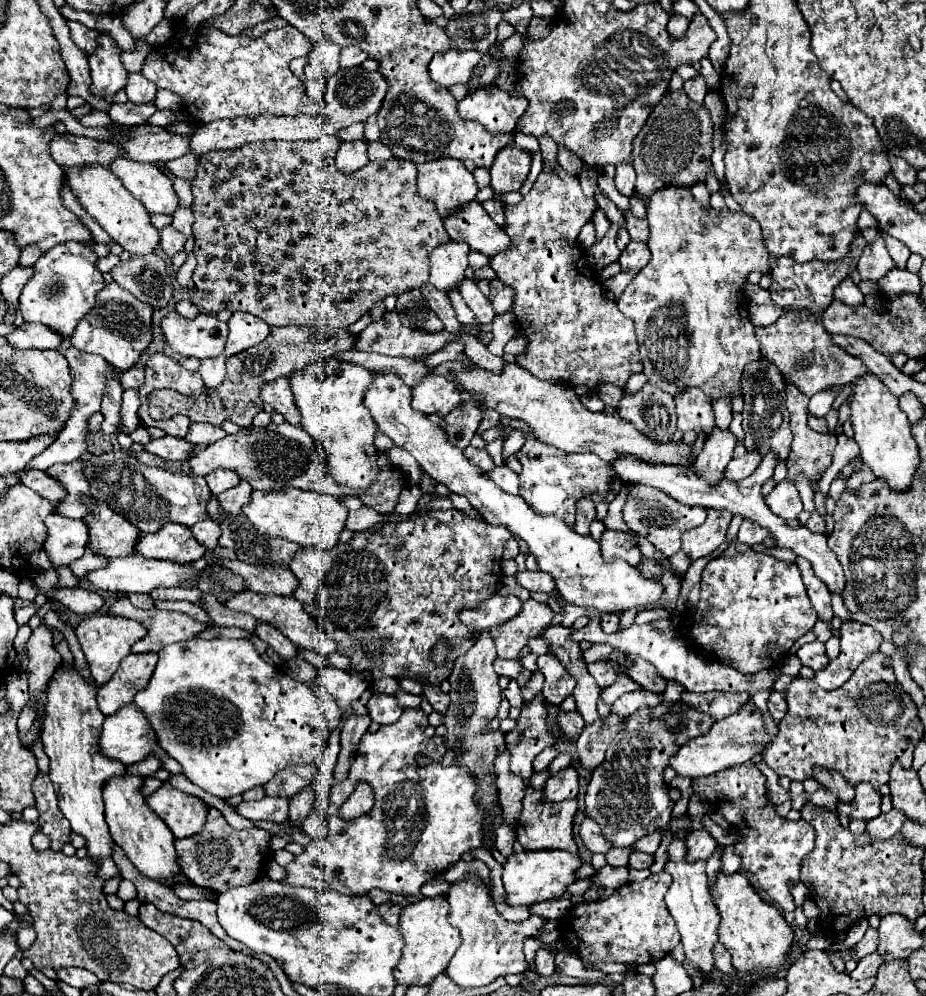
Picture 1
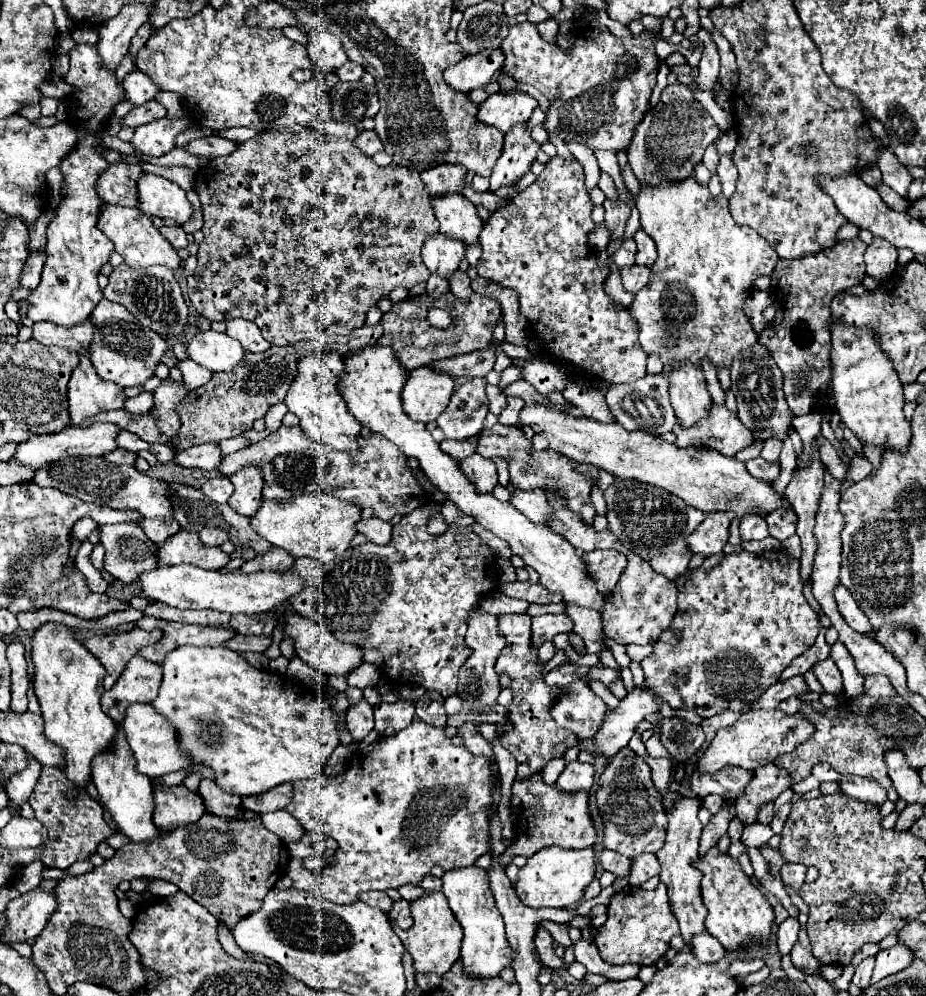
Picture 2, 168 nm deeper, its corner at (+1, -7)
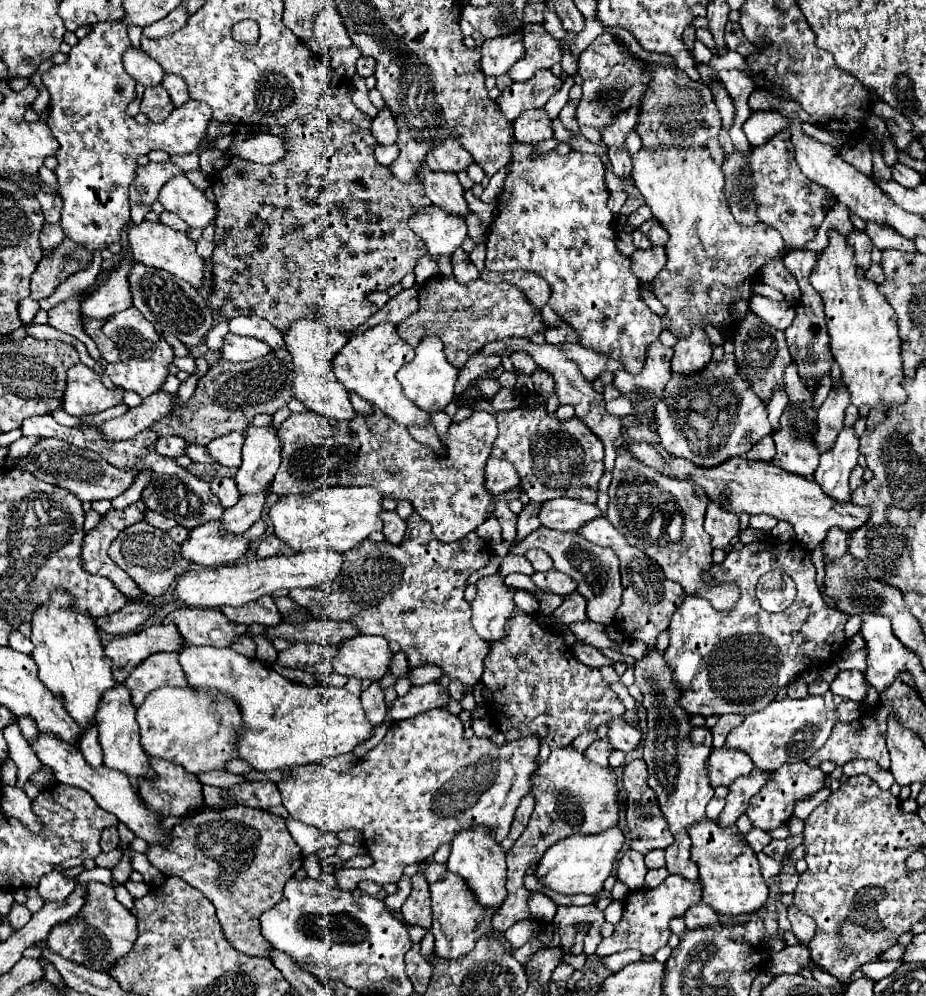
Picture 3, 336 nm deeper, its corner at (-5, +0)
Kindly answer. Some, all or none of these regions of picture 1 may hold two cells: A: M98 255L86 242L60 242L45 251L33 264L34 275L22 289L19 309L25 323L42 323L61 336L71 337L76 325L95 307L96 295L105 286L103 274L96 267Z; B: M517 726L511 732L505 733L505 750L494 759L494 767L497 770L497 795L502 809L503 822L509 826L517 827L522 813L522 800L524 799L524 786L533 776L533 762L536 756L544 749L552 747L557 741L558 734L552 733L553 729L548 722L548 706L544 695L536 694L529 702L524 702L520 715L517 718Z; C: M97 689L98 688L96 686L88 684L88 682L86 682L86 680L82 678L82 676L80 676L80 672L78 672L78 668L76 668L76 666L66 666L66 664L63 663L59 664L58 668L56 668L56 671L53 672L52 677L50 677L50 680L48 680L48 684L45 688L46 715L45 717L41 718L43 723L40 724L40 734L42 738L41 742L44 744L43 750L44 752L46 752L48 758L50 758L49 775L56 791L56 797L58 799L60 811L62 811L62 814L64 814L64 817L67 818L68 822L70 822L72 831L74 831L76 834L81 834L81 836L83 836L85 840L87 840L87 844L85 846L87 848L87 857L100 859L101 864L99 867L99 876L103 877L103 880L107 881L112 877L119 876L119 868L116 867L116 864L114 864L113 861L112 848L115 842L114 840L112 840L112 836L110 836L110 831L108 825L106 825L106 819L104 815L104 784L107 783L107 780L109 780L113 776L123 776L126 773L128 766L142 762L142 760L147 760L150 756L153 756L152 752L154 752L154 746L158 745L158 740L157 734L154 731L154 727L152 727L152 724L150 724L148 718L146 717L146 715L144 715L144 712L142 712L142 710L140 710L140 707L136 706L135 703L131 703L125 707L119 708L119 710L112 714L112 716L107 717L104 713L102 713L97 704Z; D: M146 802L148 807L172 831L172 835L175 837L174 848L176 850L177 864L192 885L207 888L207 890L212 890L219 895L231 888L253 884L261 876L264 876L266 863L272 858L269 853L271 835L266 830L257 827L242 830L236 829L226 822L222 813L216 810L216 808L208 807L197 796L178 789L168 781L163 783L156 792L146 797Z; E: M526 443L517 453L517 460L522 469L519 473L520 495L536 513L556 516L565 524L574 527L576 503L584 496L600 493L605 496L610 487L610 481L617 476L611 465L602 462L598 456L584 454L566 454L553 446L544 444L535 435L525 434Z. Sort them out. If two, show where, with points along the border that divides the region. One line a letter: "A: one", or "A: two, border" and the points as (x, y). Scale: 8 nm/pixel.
A: one
B: two, border (505, 749), (510, 755), (509, 769), (526, 781)
C: two, border (106, 716), (99, 733), (99, 750), (108, 757), (118, 759), (126, 767)
D: two, border (209, 807), (206, 819), (198, 831), (186, 837), (175, 839)
E: one

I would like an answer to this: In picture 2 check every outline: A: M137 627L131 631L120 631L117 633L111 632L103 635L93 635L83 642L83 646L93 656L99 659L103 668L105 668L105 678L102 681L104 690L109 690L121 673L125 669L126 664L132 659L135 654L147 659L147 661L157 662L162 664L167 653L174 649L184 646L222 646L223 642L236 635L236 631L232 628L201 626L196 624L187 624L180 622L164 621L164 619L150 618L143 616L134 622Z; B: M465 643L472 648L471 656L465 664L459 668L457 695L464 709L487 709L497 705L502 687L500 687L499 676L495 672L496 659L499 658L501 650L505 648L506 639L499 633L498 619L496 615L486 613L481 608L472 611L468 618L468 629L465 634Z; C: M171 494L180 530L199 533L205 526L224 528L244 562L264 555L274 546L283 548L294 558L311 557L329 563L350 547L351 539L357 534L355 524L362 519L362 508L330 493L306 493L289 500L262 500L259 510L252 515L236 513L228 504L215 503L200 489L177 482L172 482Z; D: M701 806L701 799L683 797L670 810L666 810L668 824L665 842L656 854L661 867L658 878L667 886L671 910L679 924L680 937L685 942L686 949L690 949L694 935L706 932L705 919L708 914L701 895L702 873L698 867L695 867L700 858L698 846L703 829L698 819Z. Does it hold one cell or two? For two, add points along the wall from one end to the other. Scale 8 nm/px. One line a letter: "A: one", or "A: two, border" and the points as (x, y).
A: two, border (136, 627), (144, 629), (156, 627), (162, 633), (156, 642), (143, 647), (137, 653)
B: one
C: two, border (250, 515), (250, 526), (272, 545)
D: one

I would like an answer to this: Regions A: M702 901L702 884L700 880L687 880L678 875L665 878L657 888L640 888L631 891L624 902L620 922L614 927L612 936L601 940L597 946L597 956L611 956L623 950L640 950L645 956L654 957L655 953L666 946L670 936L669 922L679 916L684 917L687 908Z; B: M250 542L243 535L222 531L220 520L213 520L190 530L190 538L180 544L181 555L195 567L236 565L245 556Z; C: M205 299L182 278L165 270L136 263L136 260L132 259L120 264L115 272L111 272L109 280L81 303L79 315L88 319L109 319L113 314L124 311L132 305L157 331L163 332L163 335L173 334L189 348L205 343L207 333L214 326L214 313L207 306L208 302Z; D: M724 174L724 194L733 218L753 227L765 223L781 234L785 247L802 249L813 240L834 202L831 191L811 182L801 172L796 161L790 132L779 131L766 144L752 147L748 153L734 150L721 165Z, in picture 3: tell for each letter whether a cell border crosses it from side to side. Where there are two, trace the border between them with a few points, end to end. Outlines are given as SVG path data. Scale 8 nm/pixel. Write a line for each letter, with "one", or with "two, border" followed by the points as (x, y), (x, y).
A: one
B: one
C: two, border (135, 262), (128, 273), (132, 304)
D: two, border (749, 152), (749, 168), (753, 179), (753, 202), (761, 222)

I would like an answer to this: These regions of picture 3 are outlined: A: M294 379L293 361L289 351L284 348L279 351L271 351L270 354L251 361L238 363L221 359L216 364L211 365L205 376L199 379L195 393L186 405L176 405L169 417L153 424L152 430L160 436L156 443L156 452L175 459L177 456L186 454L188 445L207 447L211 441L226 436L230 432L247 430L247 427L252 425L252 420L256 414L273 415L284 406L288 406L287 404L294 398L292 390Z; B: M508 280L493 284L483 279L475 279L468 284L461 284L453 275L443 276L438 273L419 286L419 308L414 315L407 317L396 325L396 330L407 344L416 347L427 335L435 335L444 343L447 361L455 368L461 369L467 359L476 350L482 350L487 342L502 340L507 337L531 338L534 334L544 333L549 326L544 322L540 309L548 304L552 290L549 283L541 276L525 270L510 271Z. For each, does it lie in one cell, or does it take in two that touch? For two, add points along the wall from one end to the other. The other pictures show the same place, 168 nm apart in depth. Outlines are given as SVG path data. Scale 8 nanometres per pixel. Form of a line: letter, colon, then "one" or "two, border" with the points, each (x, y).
A: two, border (160, 437), (163, 435), (177, 435), (182, 437), (188, 444)
B: two, border (508, 279), (524, 295), (539, 310)

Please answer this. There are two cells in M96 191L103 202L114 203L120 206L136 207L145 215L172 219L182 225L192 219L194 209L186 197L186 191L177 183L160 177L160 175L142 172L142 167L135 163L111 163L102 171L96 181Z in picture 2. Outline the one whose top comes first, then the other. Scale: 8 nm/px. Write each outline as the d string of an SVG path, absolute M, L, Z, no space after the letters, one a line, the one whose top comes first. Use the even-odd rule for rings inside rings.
M111 163L96 181L96 191L103 202L138 208L138 177L142 167L135 163Z
M142 172L137 188L138 209L149 218L172 219L180 225L192 219L192 203L177 183L154 173Z

